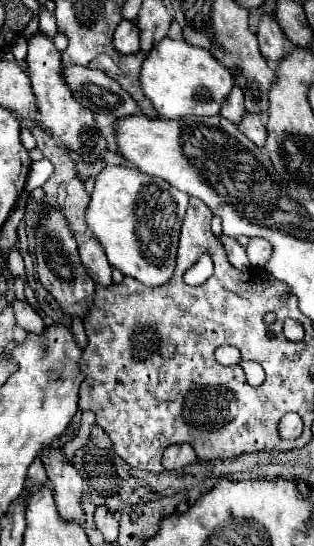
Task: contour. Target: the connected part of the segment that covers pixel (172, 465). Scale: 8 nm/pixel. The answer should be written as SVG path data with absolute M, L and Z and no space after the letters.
M173 445L173 447L167 447L165 455L163 455L163 467L165 469L183 469L191 463L197 461L197 455L191 447L187 445Z

